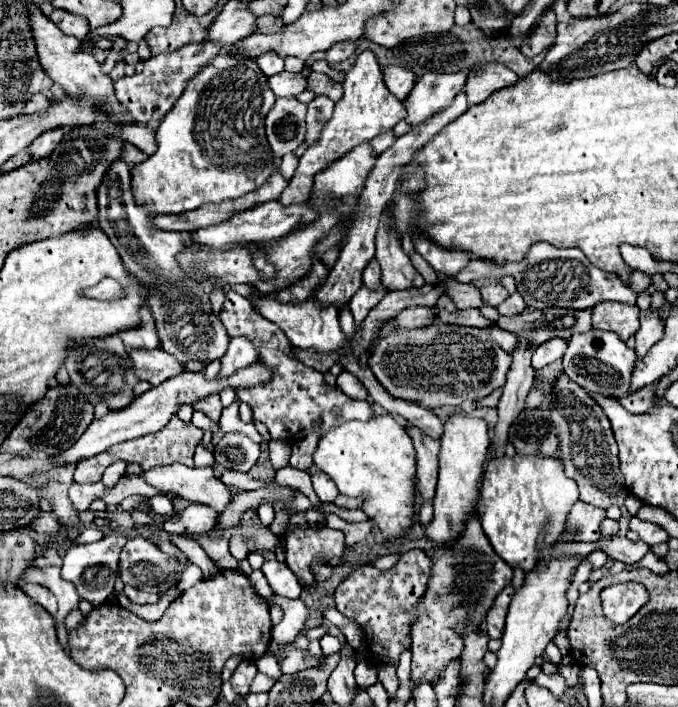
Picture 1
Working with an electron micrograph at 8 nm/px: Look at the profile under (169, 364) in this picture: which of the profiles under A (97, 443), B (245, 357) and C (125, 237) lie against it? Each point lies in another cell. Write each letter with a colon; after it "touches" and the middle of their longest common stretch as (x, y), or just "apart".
A: touches (167, 379)
B: apart
C: touches (173, 356)

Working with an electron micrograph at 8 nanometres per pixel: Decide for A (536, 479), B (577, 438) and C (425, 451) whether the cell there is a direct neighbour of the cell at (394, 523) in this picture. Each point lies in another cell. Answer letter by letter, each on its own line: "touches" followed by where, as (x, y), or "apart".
A: apart
B: apart
C: touches (415, 457)

